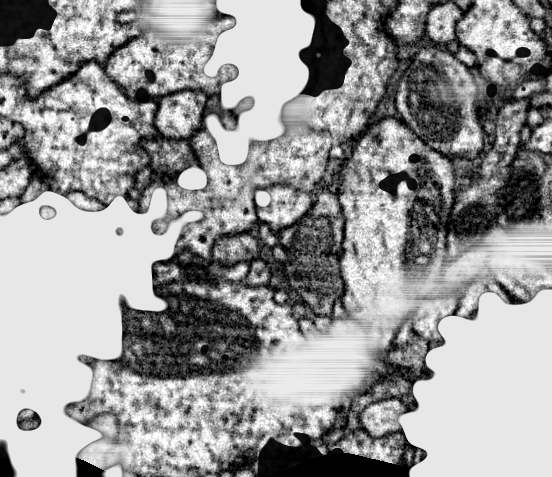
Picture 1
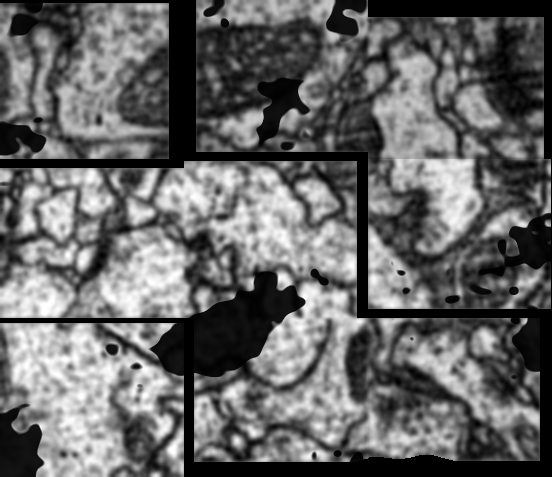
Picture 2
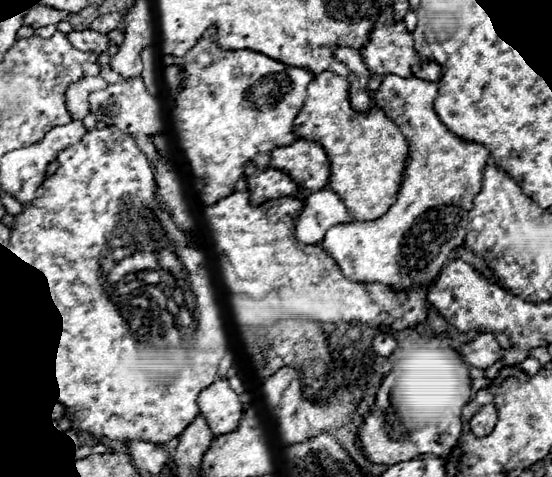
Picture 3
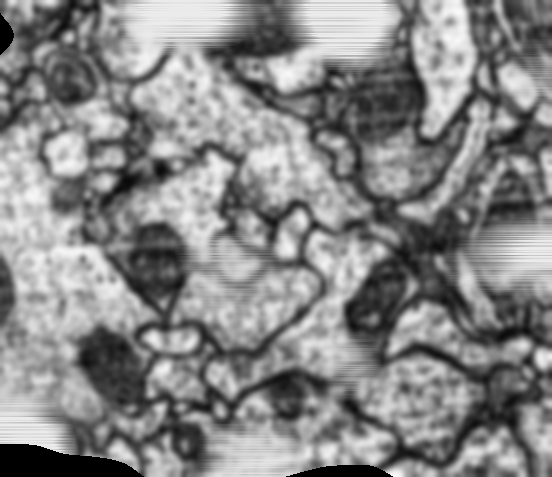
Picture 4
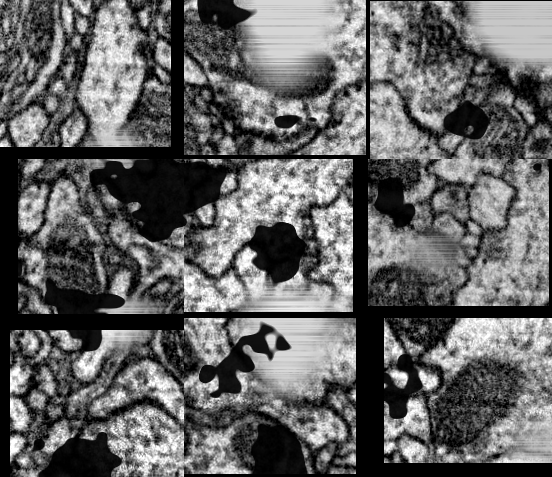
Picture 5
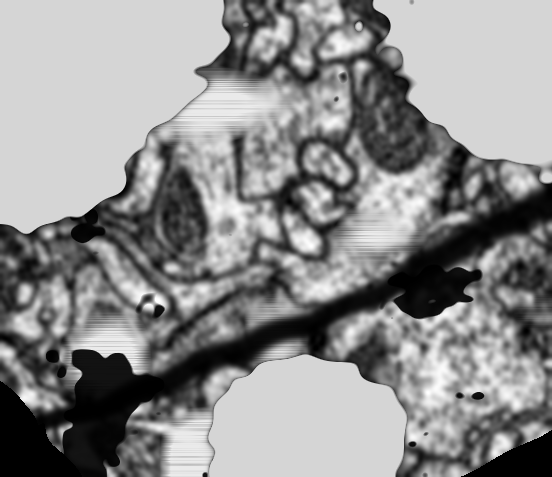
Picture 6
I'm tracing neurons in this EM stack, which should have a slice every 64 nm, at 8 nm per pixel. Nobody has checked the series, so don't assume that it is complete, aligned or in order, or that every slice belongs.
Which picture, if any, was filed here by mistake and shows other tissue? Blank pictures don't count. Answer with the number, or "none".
none

